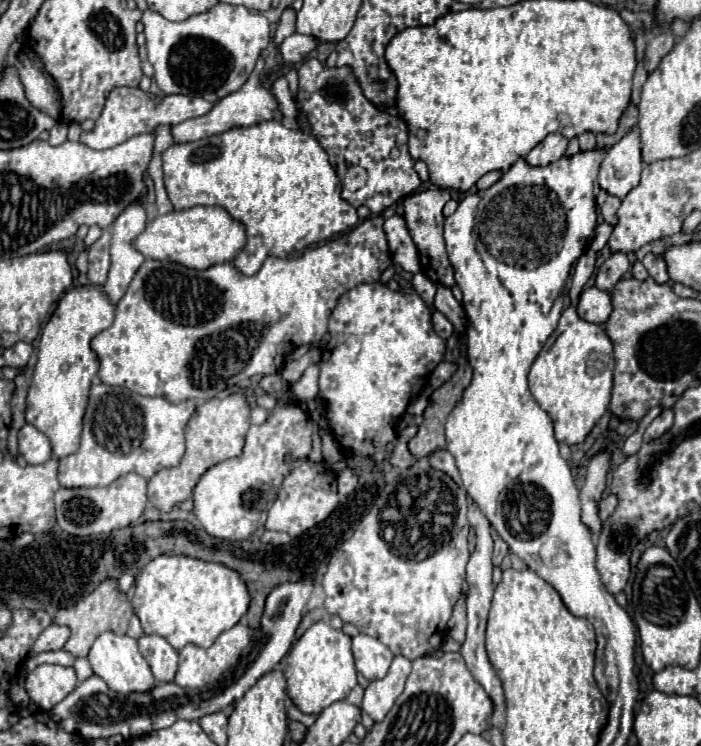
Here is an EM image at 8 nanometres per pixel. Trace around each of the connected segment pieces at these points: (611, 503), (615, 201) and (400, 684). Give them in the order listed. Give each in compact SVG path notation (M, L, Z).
M606 496L606 498L602 498L600 502L598 502L598 516L600 516L600 520L604 522L604 520L608 520L608 516L612 514L612 510L616 508L616 496Z
M608 194L606 200L600 204L600 212L602 212L604 222L608 222L610 226L616 226L616 220L618 220L616 212L618 212L618 208L620 208L620 198Z
M396 656L388 674L386 674L386 678L370 682L360 708L374 722L384 720L384 716L390 712L396 698L402 694L408 674L410 674L410 660L404 658L404 656Z

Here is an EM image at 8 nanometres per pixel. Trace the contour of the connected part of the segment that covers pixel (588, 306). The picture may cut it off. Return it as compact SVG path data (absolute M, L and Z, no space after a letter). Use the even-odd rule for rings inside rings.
M590 286L582 292L578 302L578 316L592 324L604 324L612 314L610 292L600 292L600 288Z

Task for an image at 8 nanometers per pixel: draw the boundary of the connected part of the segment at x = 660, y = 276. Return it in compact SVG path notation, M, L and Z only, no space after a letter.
M646 254L644 260L642 260L644 268L648 270L648 274L658 282L658 284L666 284L670 278L668 278L668 272L666 272L666 264L662 260L662 256L654 256L654 254Z

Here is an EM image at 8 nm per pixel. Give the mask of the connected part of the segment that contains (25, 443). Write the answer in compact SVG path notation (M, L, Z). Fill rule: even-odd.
M26 424L18 432L18 452L28 464L44 464L52 458L50 440L36 430L32 424Z

